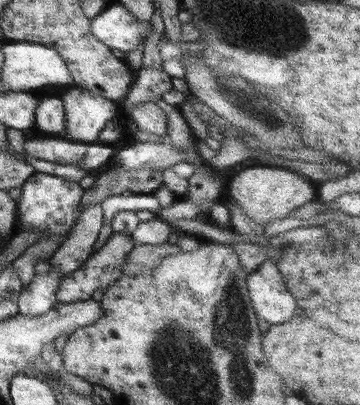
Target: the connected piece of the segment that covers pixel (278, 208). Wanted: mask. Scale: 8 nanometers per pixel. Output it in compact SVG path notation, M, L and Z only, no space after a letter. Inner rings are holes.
M254 166L242 170L230 180L226 189L230 193L232 203L242 207L244 214L262 227L274 220L288 217L291 210L316 200L317 196L314 186L307 177L290 170L267 166Z

